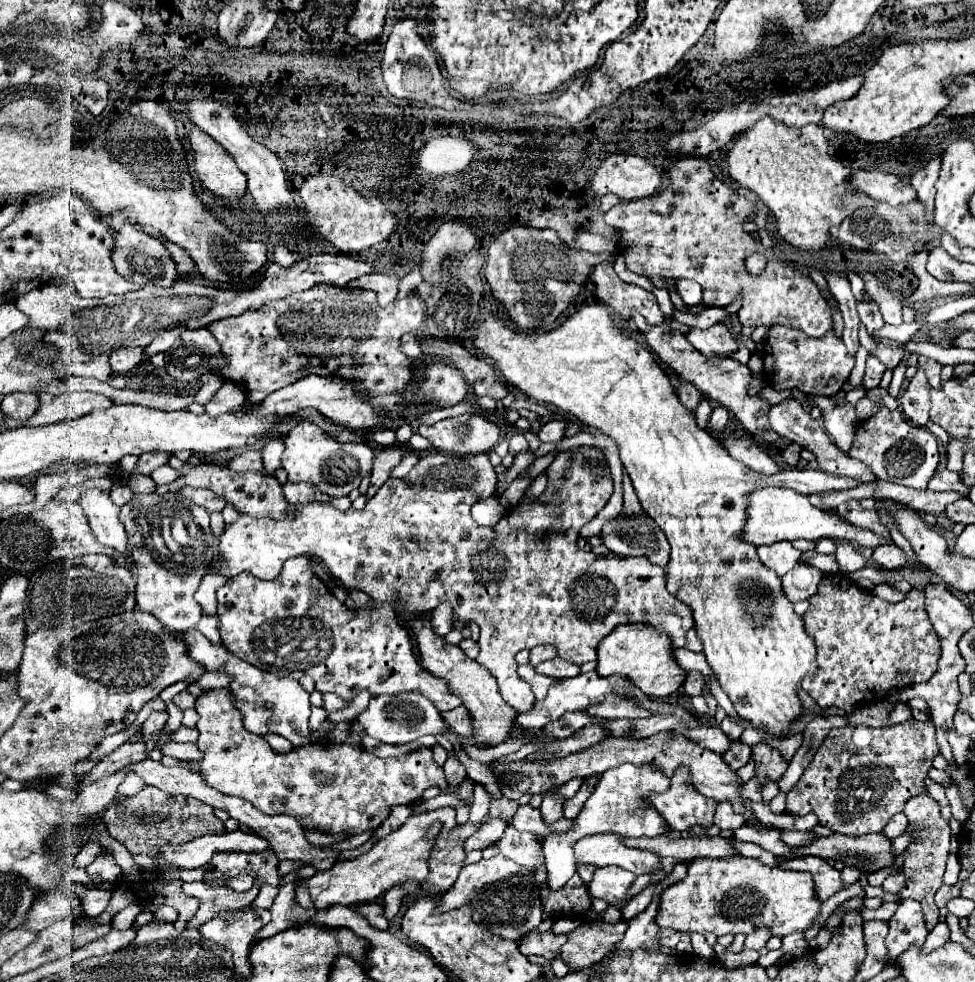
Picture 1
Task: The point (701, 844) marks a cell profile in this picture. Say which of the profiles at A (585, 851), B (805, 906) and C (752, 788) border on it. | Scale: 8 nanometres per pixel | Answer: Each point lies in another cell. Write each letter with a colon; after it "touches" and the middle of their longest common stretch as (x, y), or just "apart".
A: touches (640, 848)
B: touches (711, 857)
C: apart

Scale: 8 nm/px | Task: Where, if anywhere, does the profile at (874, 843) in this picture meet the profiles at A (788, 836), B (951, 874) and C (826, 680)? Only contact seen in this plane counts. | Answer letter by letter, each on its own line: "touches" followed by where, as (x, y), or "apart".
A: touches (808, 842)
B: apart
C: apart

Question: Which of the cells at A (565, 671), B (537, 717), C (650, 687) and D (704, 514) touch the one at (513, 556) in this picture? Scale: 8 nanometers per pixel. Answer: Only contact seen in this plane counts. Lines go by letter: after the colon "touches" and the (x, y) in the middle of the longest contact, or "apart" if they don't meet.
A: touches (568, 661)
B: touches (529, 709)
C: touches (635, 623)
D: touches (678, 597)

